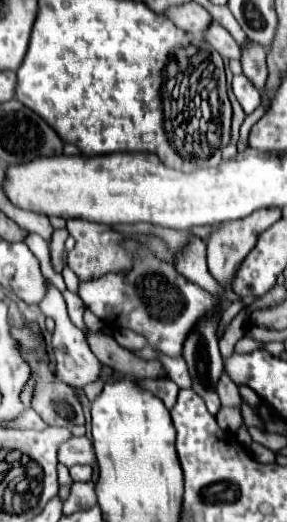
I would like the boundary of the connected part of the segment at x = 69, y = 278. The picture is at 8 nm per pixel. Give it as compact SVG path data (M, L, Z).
M67 250L64 251L64 258L63 258L63 262L64 262L64 268L62 271L62 276L64 278L64 282L66 284L66 288L74 293L78 293L78 286L79 286L79 279L77 278L77 276L74 274L74 272L72 272L68 266L67 263L67 258L68 258L68 252Z

